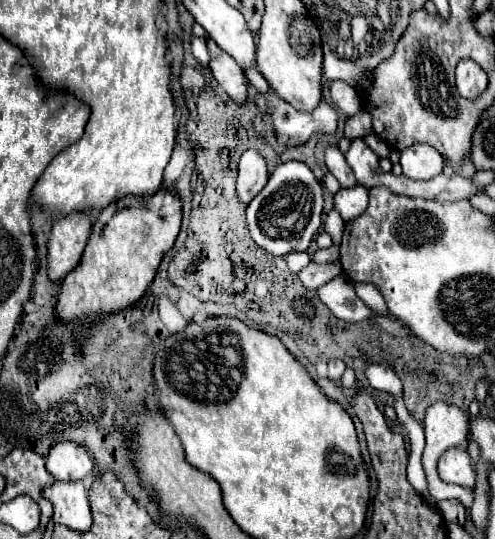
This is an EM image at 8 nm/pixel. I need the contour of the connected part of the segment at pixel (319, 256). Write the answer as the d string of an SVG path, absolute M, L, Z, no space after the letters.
M332 245L328 249L318 249L313 255L313 261L318 264L335 262L339 259L338 246Z

